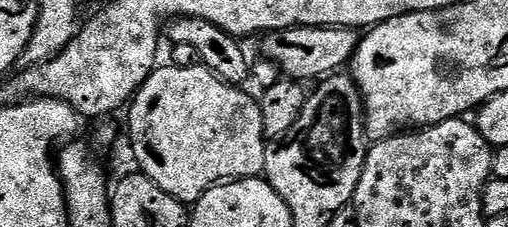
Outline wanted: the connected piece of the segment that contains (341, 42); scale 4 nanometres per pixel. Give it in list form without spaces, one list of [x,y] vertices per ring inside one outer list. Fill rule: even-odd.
[[[296,26],[294,29],[270,31],[262,39],[264,57],[272,62],[286,79],[302,84],[324,79],[350,65],[360,42],[360,33],[341,27]]]

